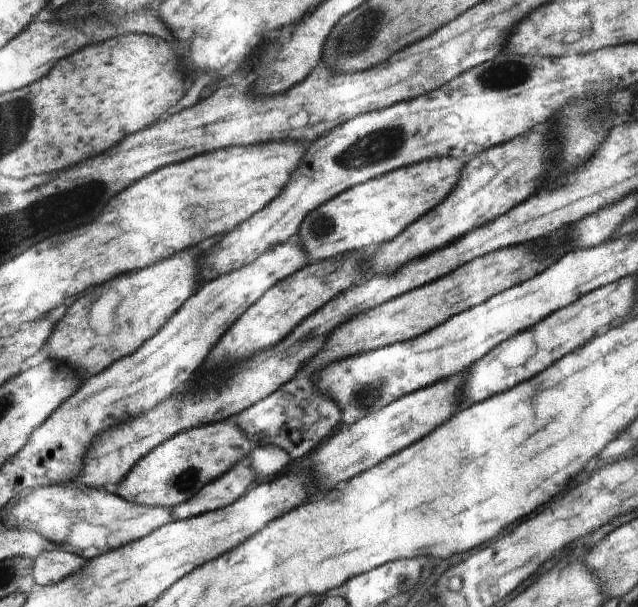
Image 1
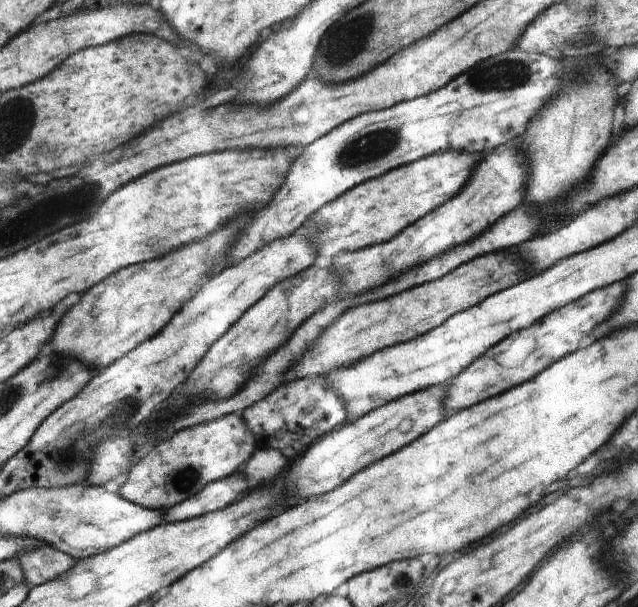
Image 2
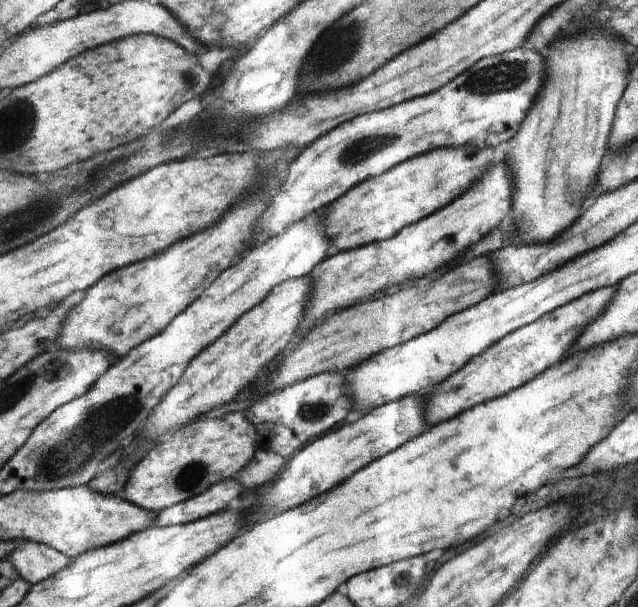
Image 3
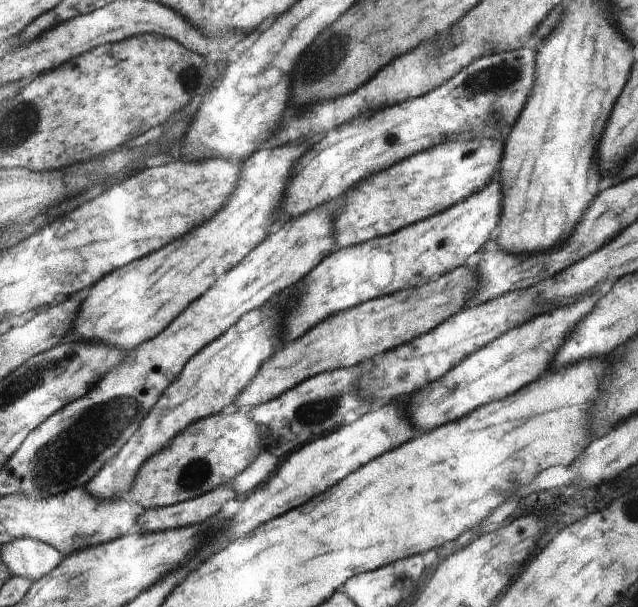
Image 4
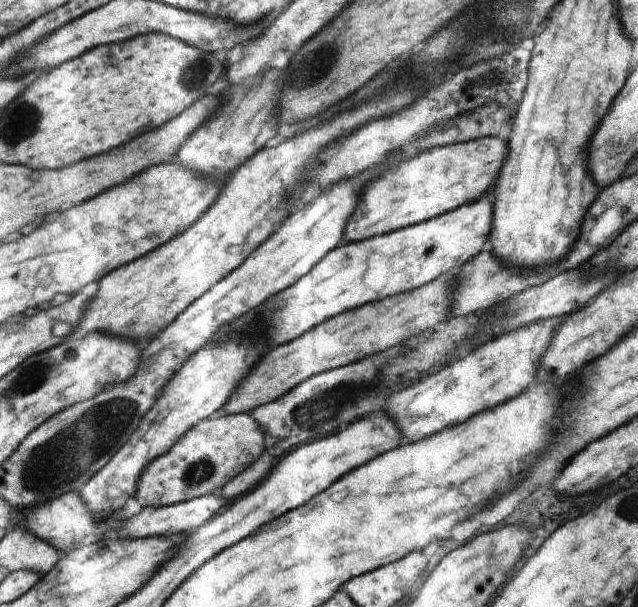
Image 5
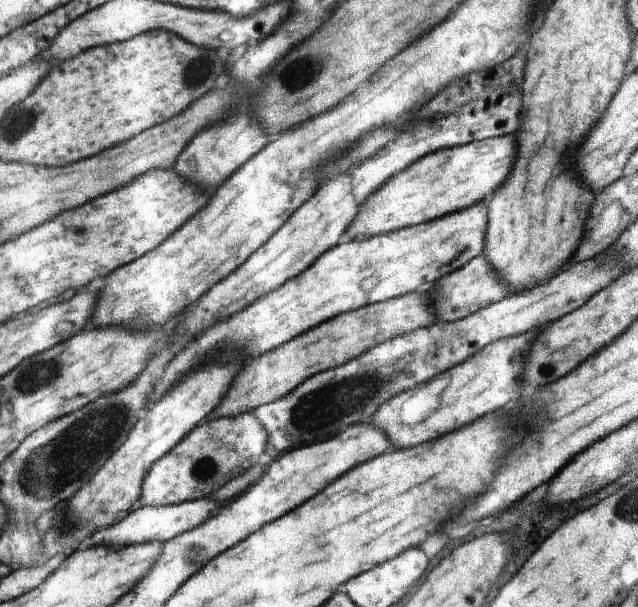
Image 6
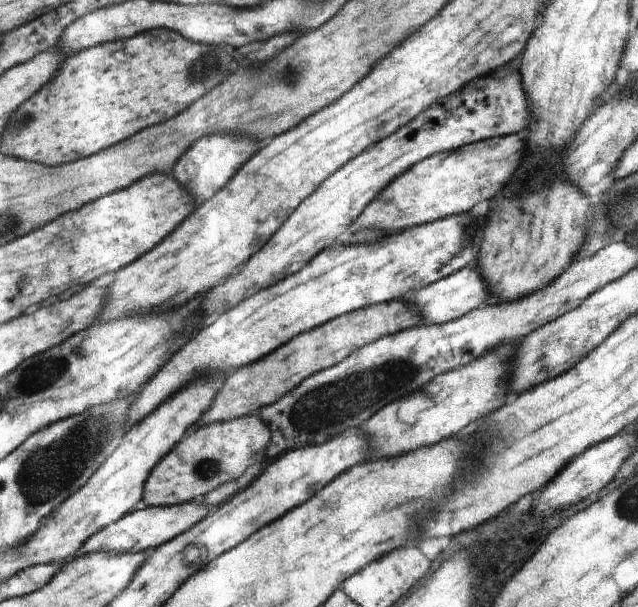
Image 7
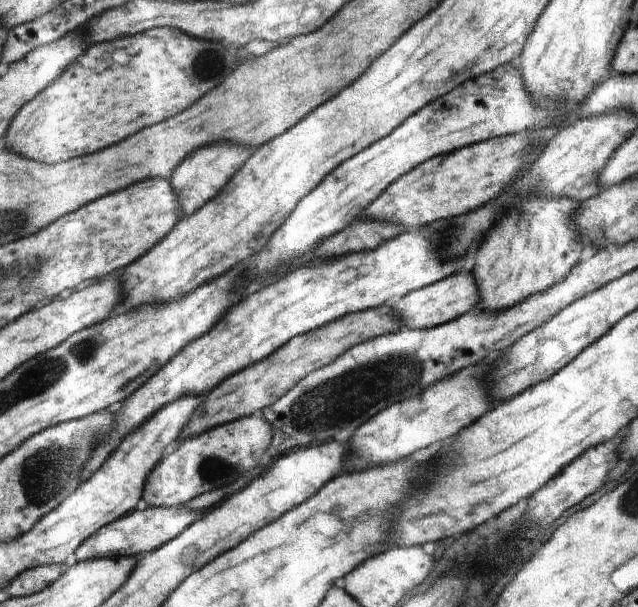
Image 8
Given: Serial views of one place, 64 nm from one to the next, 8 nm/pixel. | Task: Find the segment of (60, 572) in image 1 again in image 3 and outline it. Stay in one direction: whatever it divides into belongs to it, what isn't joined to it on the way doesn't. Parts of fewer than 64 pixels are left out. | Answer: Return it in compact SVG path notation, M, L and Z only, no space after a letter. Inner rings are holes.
M16 541L15 549L9 556L20 578L31 585L41 583L64 569L70 558L57 549L36 541Z

